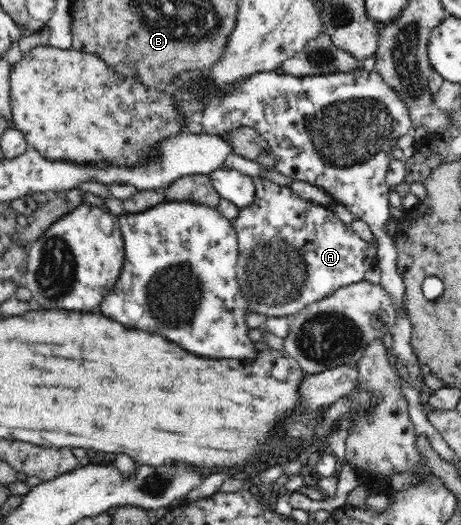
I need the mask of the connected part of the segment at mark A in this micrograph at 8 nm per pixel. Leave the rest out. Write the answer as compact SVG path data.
M255 176L253 177L255 184L255 199L250 203L249 207L242 207L239 210L238 216L233 219L233 227L237 232L238 241L238 262L237 262L237 274L238 283L240 283L242 289L242 295L244 299L248 301L250 310L260 314L265 314L267 317L290 317L299 313L305 306L322 300L326 296L334 294L339 288L348 286L364 280L366 272L375 268L379 262L377 257L377 241L373 240L372 243L364 241L349 225L341 222L336 216L336 213L329 208L329 206L314 204L304 199L298 198L298 195L294 194L294 191L286 186L280 186L266 178Z

